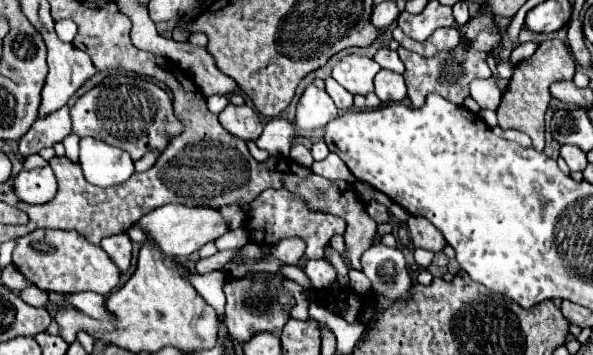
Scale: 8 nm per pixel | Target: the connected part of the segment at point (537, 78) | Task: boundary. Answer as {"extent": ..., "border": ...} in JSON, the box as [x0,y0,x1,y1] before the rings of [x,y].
{"extent":[497,39,576,151],"border":[[[559,39],[546,40],[539,44],[537,51],[515,65],[513,77],[509,79],[509,87],[503,93],[501,105],[497,109],[497,119],[501,129],[517,129],[527,133],[533,139],[533,149],[543,151],[545,147],[545,111],[551,101],[551,91],[549,87],[555,81],[571,81],[575,75],[576,62],[573,61],[565,42]]]}

